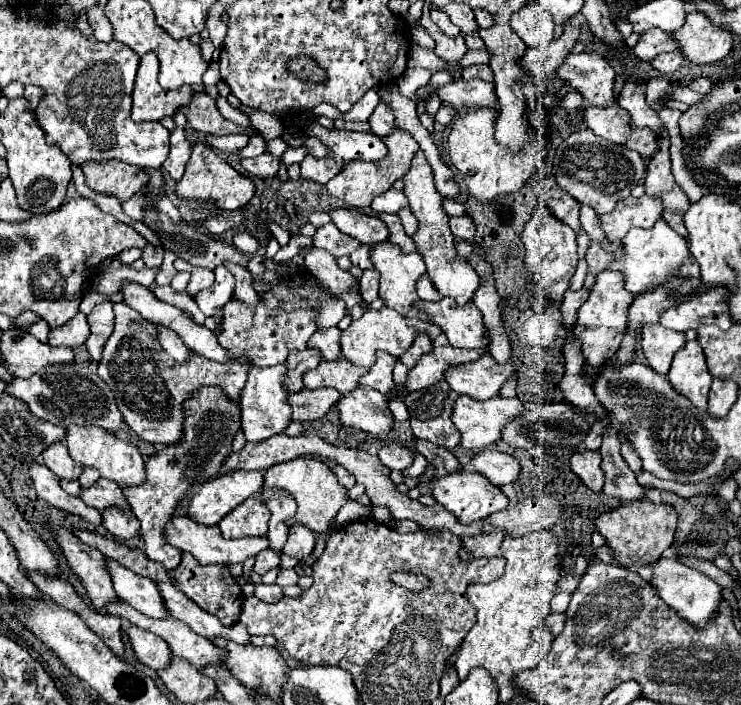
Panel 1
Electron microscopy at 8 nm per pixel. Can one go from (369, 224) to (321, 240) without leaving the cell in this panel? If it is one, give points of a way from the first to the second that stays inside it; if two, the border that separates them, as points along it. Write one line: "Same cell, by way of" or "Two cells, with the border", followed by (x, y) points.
Two cells, with the border (331, 222), (342, 233), (354, 237), (362, 245)

